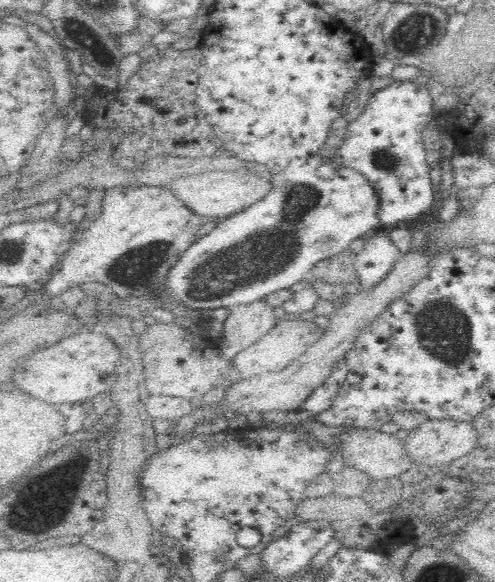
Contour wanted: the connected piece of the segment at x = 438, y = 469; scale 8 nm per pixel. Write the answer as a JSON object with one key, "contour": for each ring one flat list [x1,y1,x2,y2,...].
{"contour":[[432,418,421,423,417,429,410,430,409,433,403,440,406,443,406,450,414,464,421,467,422,472,427,475,444,472,450,467,450,463,465,457,478,446,479,434,470,422]]}

